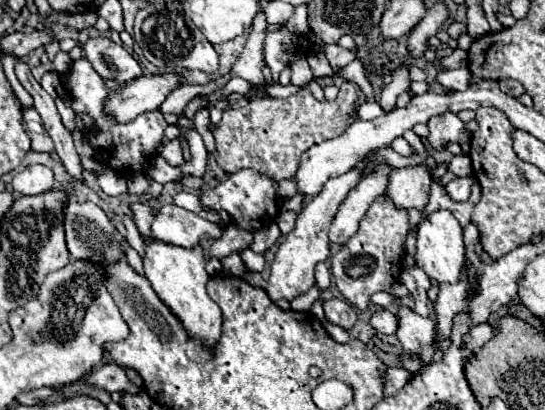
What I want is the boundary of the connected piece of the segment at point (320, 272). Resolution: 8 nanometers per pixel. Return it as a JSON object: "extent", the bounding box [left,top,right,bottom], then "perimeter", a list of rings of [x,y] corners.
{"extent":[315,262,331,289],"perimeter":[[[320,262],[315,267],[315,284],[319,285],[321,289],[329,289],[331,284],[331,272],[329,267]]]}

